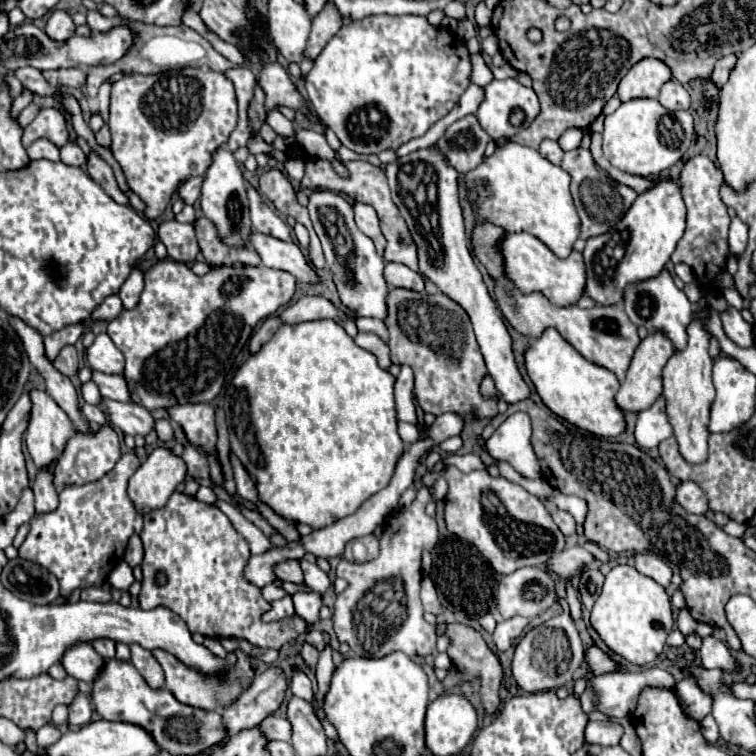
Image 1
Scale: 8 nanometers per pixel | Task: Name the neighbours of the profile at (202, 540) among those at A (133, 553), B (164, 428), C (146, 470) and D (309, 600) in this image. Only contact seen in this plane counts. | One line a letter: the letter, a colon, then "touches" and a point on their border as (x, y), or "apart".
A: touches (142, 548)
B: apart
C: touches (161, 507)
D: touches (302, 619)

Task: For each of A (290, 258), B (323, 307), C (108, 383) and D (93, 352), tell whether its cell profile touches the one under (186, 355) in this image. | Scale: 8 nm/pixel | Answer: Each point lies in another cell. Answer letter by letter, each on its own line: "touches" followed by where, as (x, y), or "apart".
A: touches (281, 270)
B: touches (286, 305)
C: touches (126, 387)
D: touches (118, 349)

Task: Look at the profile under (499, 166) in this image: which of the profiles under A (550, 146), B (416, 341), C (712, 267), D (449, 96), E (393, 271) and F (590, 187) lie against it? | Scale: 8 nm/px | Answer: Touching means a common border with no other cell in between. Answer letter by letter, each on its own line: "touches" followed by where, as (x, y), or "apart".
A: touches (547, 159)
B: apart
C: apart
D: apart
E: apart
F: touches (572, 198)

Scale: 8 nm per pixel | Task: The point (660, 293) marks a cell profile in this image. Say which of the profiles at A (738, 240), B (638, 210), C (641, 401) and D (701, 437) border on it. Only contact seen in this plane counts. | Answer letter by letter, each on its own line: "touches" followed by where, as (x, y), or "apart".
A: apart
B: touches (638, 282)
C: touches (665, 336)
D: touches (687, 334)

